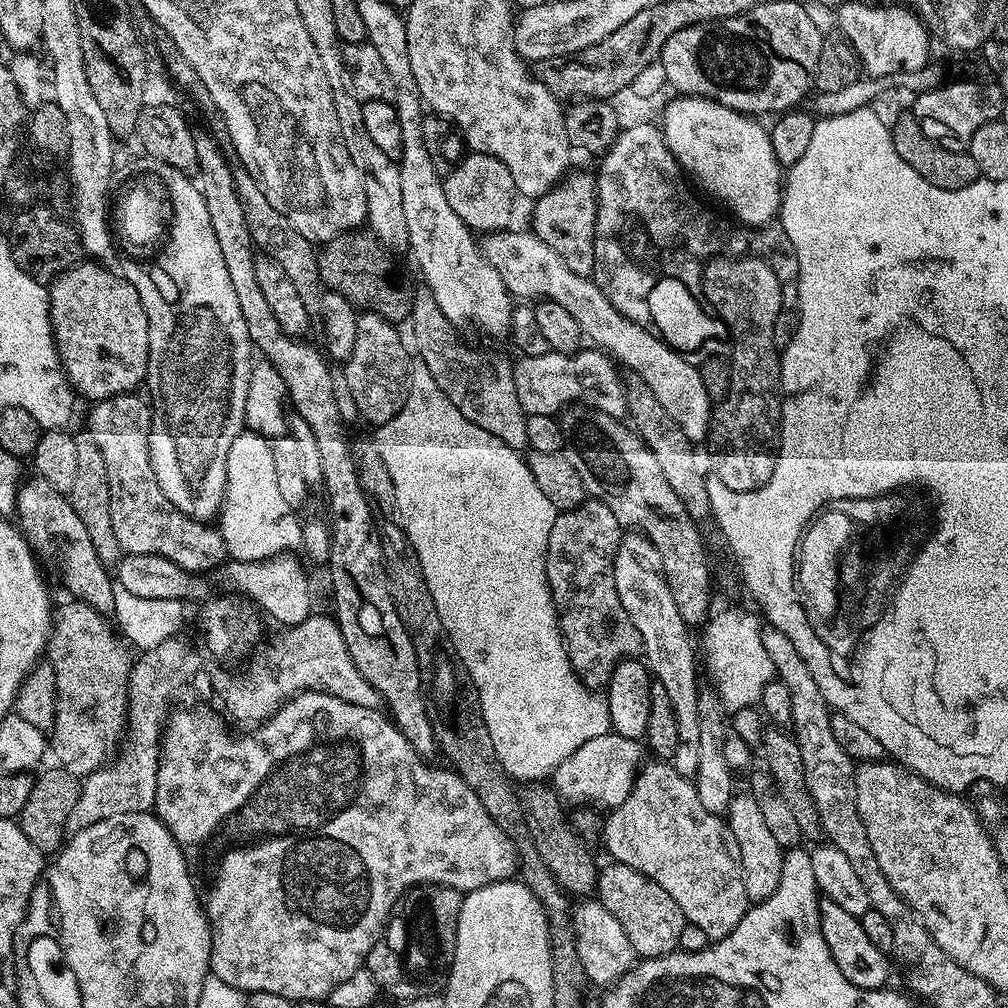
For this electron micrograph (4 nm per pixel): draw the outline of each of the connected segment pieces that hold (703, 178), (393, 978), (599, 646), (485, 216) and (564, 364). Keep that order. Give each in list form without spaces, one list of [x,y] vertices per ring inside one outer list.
[[[681,95],[680,100],[672,100],[664,108],[664,124],[662,123],[662,131],[664,133],[665,146],[668,147],[677,158],[677,162],[681,168],[693,181],[694,179],[700,183],[699,191],[701,193],[709,192],[714,199],[720,204],[725,204],[738,219],[744,224],[749,224],[752,230],[759,230],[765,226],[771,225],[777,219],[780,211],[780,197],[782,195],[782,166],[774,158],[774,146],[770,146],[770,138],[768,137],[769,129],[759,124],[759,119],[753,118],[751,115],[735,112],[732,108],[720,104],[717,100],[706,100],[702,96],[686,96]]]
[[[441,884],[409,888],[400,897],[384,935],[370,950],[366,961],[368,973],[381,993],[389,992],[401,1002],[443,993],[452,969],[461,899],[460,891]]]
[[[595,498],[569,512],[559,513],[550,526],[550,542],[546,546],[546,578],[560,622],[560,636],[576,677],[589,690],[607,685],[614,666],[643,653],[642,635],[624,615],[615,586],[615,556],[618,554],[622,529],[614,510]]]
[[[467,153],[465,159],[445,175],[444,189],[450,208],[467,227],[478,234],[503,231],[512,216],[516,191],[505,164],[492,155]]]
[[[582,348],[572,354],[562,354],[549,350],[537,356],[520,356],[517,364],[511,365],[514,390],[518,392],[518,402],[522,406],[525,417],[532,415],[548,415],[555,417],[565,408],[582,401],[585,407],[596,408],[600,413],[610,414],[616,419],[623,419],[627,413],[625,394],[627,387],[620,378],[617,365],[607,353],[596,348]]]

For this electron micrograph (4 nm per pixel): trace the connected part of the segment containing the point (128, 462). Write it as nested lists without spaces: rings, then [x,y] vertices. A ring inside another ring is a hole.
[[[140,394],[111,396],[105,400],[97,400],[88,412],[86,431],[94,438],[98,450],[102,450],[102,458],[106,461],[106,482],[110,482],[110,519],[114,521],[114,534],[127,555],[160,555],[193,574],[219,569],[229,559],[228,551],[219,527],[208,522],[201,522],[182,514],[162,494],[158,486],[158,478],[154,476],[150,462],[150,430],[152,429],[152,409],[149,401]]]

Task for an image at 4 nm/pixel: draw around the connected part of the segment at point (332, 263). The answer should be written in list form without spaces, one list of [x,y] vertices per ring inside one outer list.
[[[371,231],[342,232],[319,249],[317,269],[320,283],[327,291],[337,292],[346,298],[360,312],[373,312],[393,322],[407,321],[410,316],[410,296],[396,285],[388,259],[388,249],[383,248]]]

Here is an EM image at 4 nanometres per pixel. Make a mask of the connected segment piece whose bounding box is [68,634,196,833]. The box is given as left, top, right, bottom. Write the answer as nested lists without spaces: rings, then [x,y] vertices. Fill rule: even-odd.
[[[180,634],[172,636],[156,649],[144,652],[140,656],[141,660],[137,659],[133,663],[128,679],[128,723],[126,743],[123,745],[124,757],[116,765],[113,763],[99,768],[83,777],[80,797],[78,802],[74,802],[74,810],[70,810],[69,833],[81,832],[86,826],[94,826],[94,822],[102,822],[118,814],[152,812],[155,809],[160,738],[168,716],[166,705],[176,693],[185,688],[190,669],[196,664],[194,650],[183,638]]]

